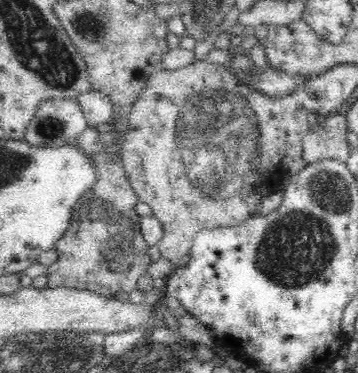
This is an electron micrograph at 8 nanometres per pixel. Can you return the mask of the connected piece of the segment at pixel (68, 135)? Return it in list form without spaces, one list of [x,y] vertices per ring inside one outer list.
[[[51,99],[32,118],[25,140],[33,146],[57,148],[73,143],[88,126],[77,99]]]

